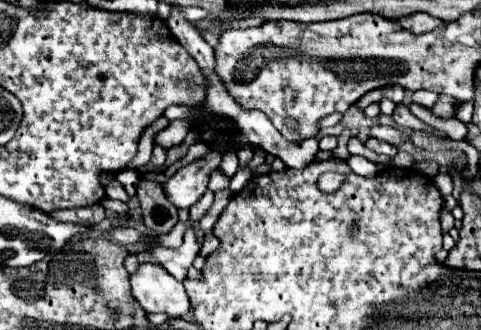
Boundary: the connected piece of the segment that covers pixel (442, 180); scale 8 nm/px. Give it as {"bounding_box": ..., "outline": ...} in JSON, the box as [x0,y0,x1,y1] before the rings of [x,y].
{"bounding_box":[432,171,453,196],"outline":[[[441,171],[432,179],[433,184],[443,196],[451,195],[453,192],[452,175],[450,171]]]}

